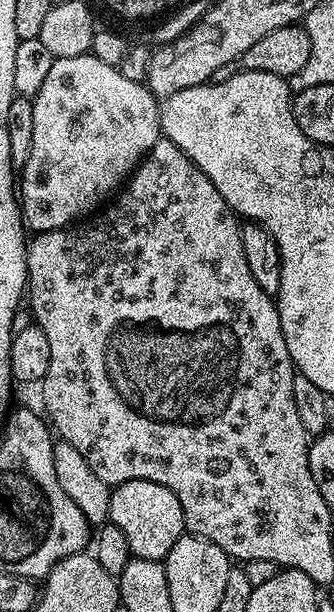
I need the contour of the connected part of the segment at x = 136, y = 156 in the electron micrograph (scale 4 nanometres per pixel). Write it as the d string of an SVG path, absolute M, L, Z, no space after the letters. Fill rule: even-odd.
M90 52L72 58L56 58L53 68L49 68L49 76L45 76L45 84L41 84L41 88L35 93L33 99L33 148L29 148L29 160L21 167L21 177L17 182L17 194L21 199L24 227L35 234L59 230L63 226L70 226L86 219L92 212L98 211L108 201L109 196L114 195L135 173L136 166L151 151L153 144L159 141L161 137L159 107L160 103L144 83L134 82L128 80L126 76L121 76L118 66L101 64L101 60L97 60Z

